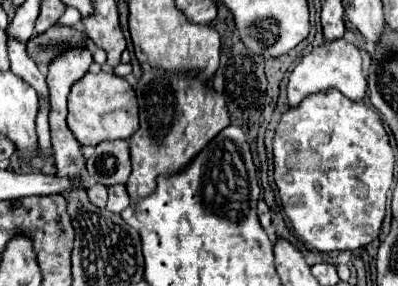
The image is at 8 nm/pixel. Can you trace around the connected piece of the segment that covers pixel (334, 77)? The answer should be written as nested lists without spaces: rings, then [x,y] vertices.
[[[343,37],[335,39],[335,41],[327,41],[319,47],[313,47],[301,59],[301,63],[291,71],[289,83],[287,83],[289,105],[295,107],[309,93],[317,93],[317,91],[323,91],[329,87],[339,89],[351,101],[361,101],[365,95],[365,89],[367,89],[367,79],[365,79],[363,69],[361,69],[361,51],[357,49],[357,45],[347,43]]]

